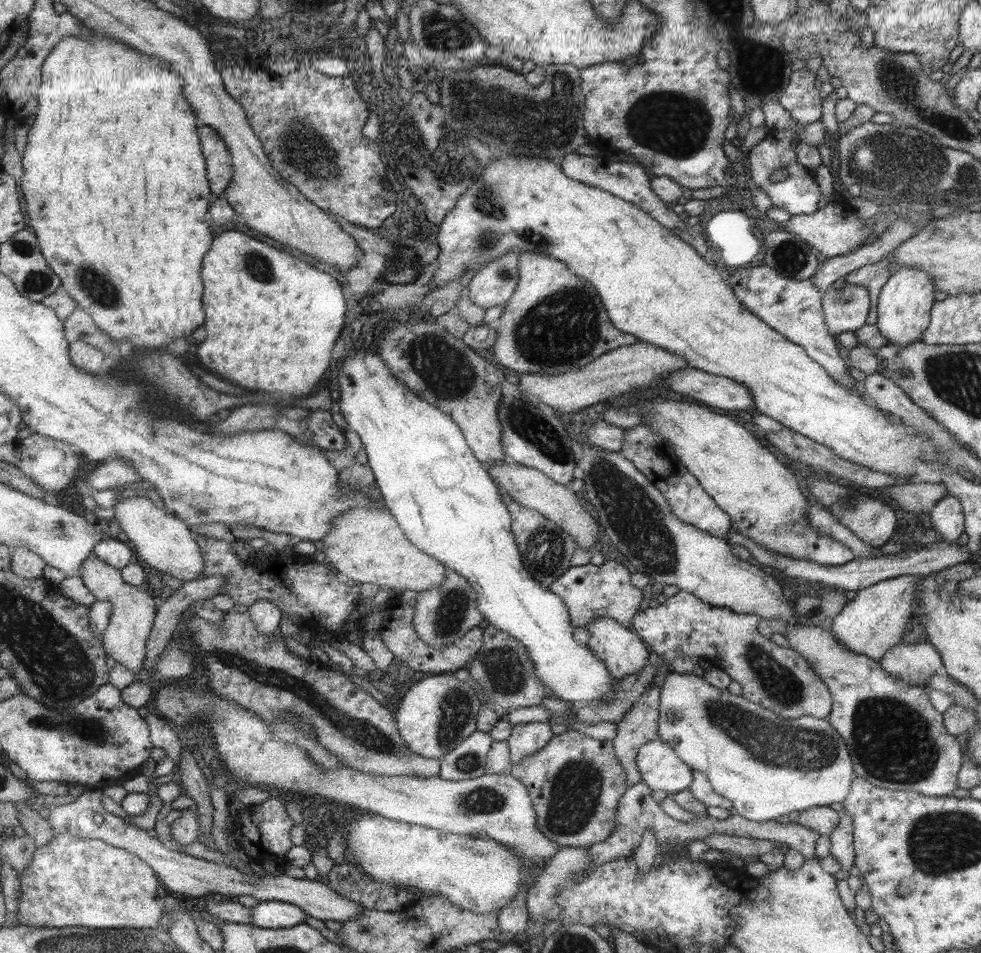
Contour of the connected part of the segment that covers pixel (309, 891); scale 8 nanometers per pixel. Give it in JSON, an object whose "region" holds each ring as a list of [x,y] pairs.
{"region":[[[87,788],[72,803],[64,805],[53,805],[49,803],[49,797],[45,800],[44,808],[49,810],[48,821],[57,834],[75,833],[81,838],[94,838],[107,841],[117,848],[124,848],[127,852],[133,853],[141,860],[146,861],[154,872],[158,874],[159,880],[163,881],[166,889],[177,894],[184,894],[189,897],[206,897],[207,895],[220,894],[226,897],[248,897],[251,896],[257,901],[281,901],[298,905],[306,916],[315,920],[334,920],[343,922],[351,917],[356,917],[360,908],[363,907],[348,898],[331,891],[320,879],[309,880],[306,878],[291,878],[285,874],[259,876],[254,874],[247,876],[232,866],[223,863],[213,863],[169,850],[154,836],[145,830],[127,825],[121,817],[106,812],[101,803],[103,789]]]}

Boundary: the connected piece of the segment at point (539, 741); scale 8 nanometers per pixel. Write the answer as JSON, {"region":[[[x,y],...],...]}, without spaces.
{"region":[[[521,722],[512,725],[511,734],[506,741],[510,766],[546,747],[554,736],[549,729],[550,724],[551,722]]]}

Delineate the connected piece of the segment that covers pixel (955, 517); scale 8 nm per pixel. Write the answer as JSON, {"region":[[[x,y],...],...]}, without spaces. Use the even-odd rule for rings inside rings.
{"region":[[[946,494],[929,512],[930,523],[940,542],[956,542],[964,532],[964,518],[960,502]]]}

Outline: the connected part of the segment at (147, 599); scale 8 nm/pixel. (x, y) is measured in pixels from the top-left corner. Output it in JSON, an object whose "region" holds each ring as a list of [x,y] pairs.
{"region":[[[92,554],[84,564],[83,578],[87,588],[101,600],[108,600],[113,605],[113,616],[110,618],[109,628],[104,634],[104,648],[106,654],[121,664],[125,670],[136,677],[143,675],[142,660],[145,658],[145,640],[151,632],[155,619],[155,606],[152,596],[145,591],[130,585],[123,580],[122,569],[115,568]]]}

